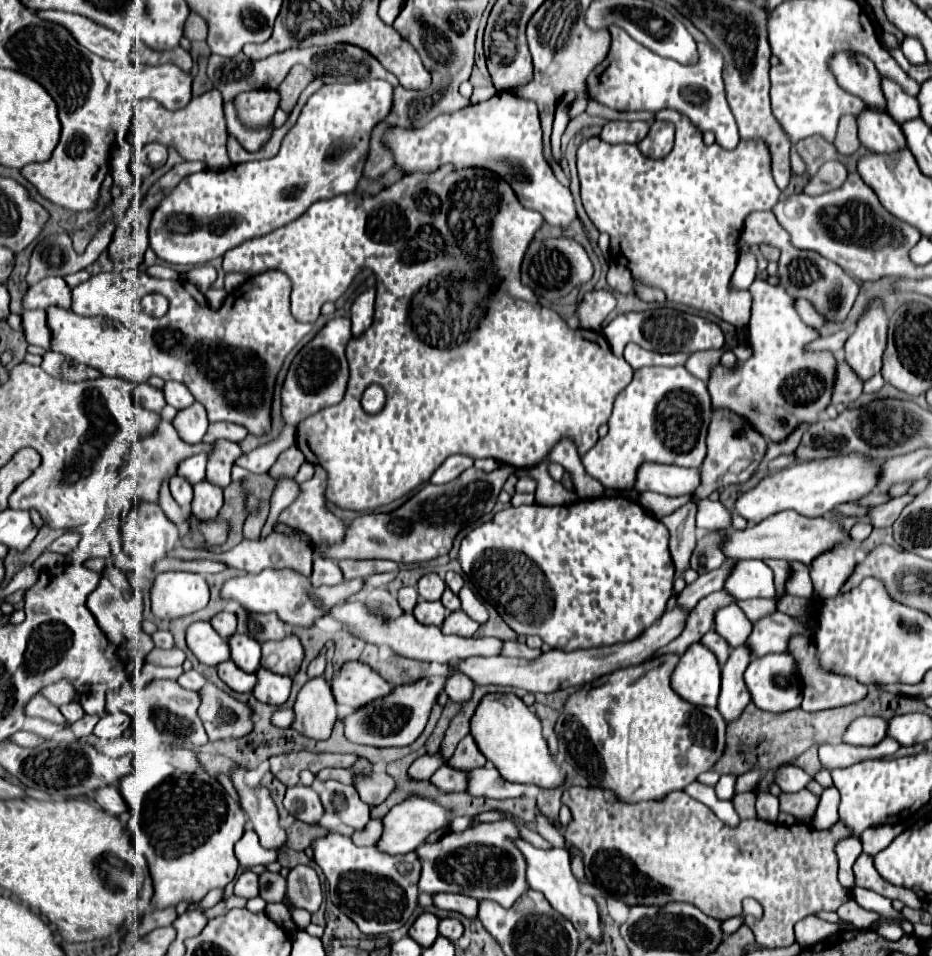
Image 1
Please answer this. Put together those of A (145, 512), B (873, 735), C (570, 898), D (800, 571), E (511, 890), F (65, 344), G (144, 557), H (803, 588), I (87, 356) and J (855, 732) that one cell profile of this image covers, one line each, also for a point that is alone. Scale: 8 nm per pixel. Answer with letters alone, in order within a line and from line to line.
A G
B J
C
D H
E
F I

